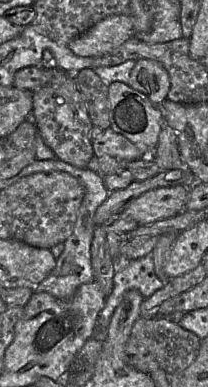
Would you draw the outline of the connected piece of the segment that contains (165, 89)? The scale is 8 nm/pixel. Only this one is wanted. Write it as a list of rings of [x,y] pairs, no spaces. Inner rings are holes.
[[[139,59],[131,70],[128,85],[145,95],[154,105],[160,105],[168,99],[170,77],[158,61]]]

